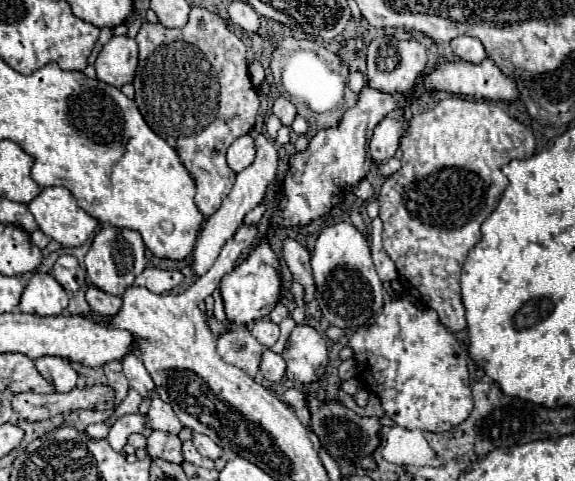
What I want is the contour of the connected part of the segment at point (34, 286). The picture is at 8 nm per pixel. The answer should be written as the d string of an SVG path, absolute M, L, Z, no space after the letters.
M34 274L24 288L22 300L18 304L20 312L36 316L58 316L68 306L68 292L50 276Z

